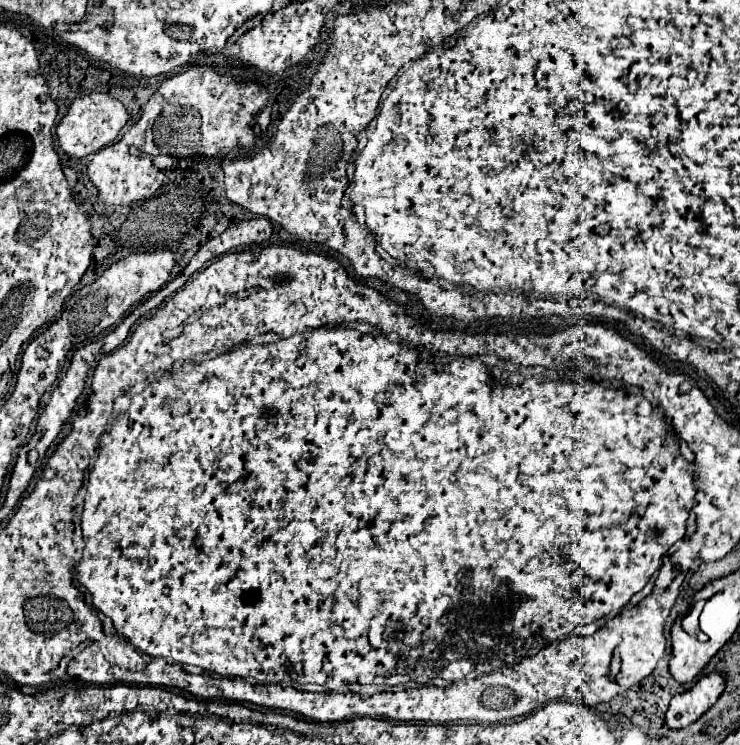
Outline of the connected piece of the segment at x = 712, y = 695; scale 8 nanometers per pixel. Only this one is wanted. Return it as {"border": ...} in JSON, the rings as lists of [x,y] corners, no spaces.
{"border":[[[720,673],[704,675],[694,687],[676,695],[670,701],[666,711],[666,727],[668,729],[686,729],[694,721],[698,721],[722,695],[724,691],[724,677]]]}

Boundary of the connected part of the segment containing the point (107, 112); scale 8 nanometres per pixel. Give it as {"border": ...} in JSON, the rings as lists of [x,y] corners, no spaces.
{"border":[[[90,93],[90,95],[76,97],[72,101],[72,107],[68,109],[68,113],[62,117],[60,125],[56,127],[60,149],[68,157],[86,157],[90,153],[96,153],[102,147],[116,141],[116,137],[118,137],[120,129],[126,125],[126,121],[128,121],[128,113],[126,113],[124,105],[106,93]]]}

